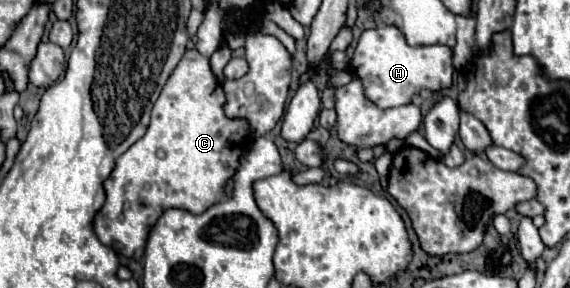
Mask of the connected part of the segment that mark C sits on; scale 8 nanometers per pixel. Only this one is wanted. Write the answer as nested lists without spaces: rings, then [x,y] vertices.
[[[188,50],[188,52],[182,56],[182,60],[178,62],[178,66],[174,68],[174,72],[170,74],[170,78],[168,78],[166,86],[162,88],[158,100],[154,102],[152,118],[150,118],[150,126],[148,126],[146,134],[144,134],[138,142],[134,142],[134,144],[132,144],[132,146],[130,146],[130,148],[128,148],[128,150],[126,150],[126,152],[116,160],[114,170],[112,170],[110,176],[104,180],[106,200],[104,200],[104,206],[100,208],[100,212],[94,216],[94,232],[96,232],[96,236],[98,236],[98,240],[100,240],[102,244],[114,248],[114,250],[120,252],[122,256],[128,256],[128,258],[140,260],[142,254],[144,254],[144,248],[146,248],[148,232],[150,232],[150,228],[154,226],[154,222],[160,218],[160,214],[162,214],[164,210],[178,206],[178,208],[190,210],[190,212],[194,212],[194,214],[202,214],[206,208],[210,208],[212,204],[220,202],[220,200],[224,198],[224,186],[226,186],[226,182],[232,178],[234,170],[238,168],[238,162],[240,162],[242,154],[244,154],[244,152],[252,146],[252,142],[254,142],[254,138],[250,138],[250,130],[248,130],[246,122],[242,122],[242,120],[230,120],[230,118],[226,118],[226,116],[222,114],[222,106],[224,106],[224,102],[226,102],[226,96],[222,94],[222,86],[216,82],[214,74],[212,74],[212,70],[210,70],[210,62],[208,62],[208,58],[202,58],[196,50]]]

